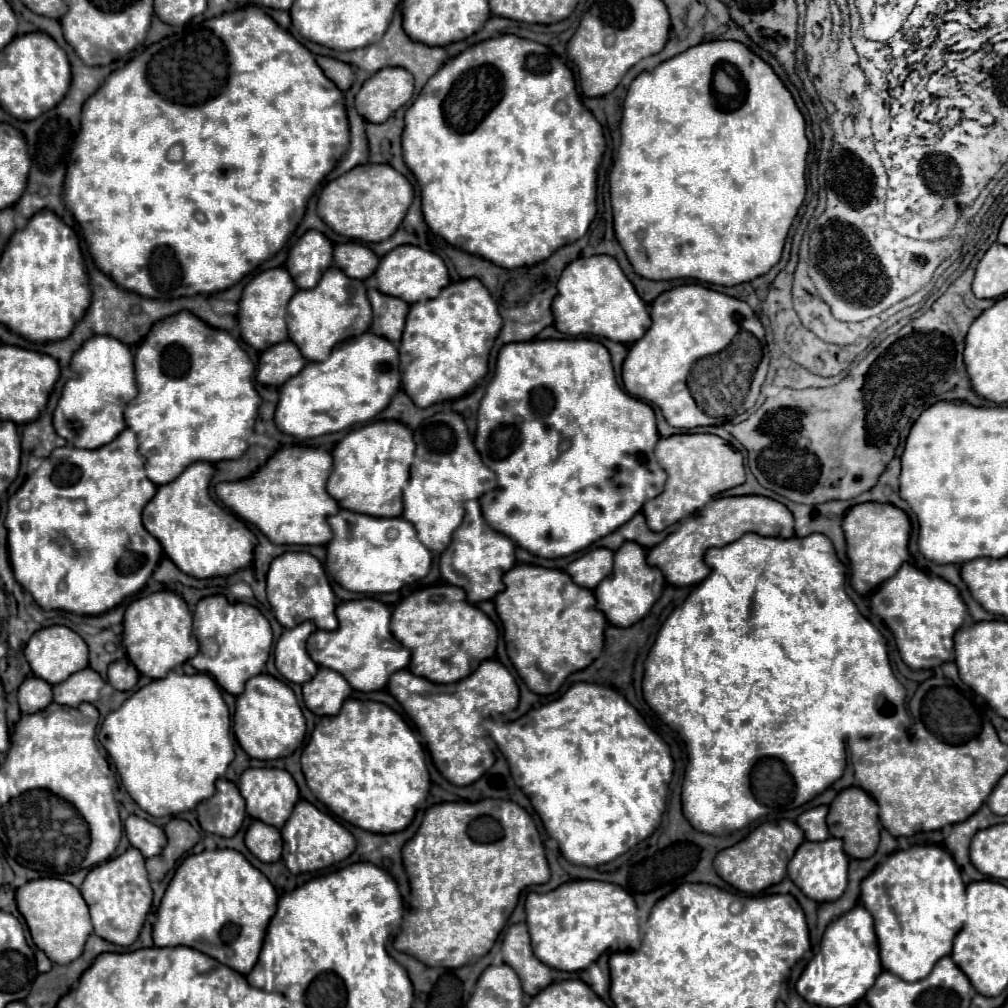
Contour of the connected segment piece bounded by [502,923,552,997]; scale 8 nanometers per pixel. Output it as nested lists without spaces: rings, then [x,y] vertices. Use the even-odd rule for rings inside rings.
[[[526,923],[508,927],[502,941],[502,957],[504,963],[518,973],[526,995],[534,997],[552,983],[552,969],[548,965],[542,965],[542,961],[538,961],[532,953]]]

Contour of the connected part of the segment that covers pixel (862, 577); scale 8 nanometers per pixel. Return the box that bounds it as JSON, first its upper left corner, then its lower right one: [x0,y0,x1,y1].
[842,503,910,595]

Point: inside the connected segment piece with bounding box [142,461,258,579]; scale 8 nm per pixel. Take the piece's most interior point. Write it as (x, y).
(203, 540)

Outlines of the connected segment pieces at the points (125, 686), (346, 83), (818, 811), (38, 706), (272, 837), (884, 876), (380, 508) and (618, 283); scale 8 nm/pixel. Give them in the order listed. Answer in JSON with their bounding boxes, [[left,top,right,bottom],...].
[[108,659,138,691],[316,57,354,91],[796,805,830,841],[18,677,52,713],[246,821,282,863],[860,845,970,981],[328,421,415,517],[552,255,650,345]]

